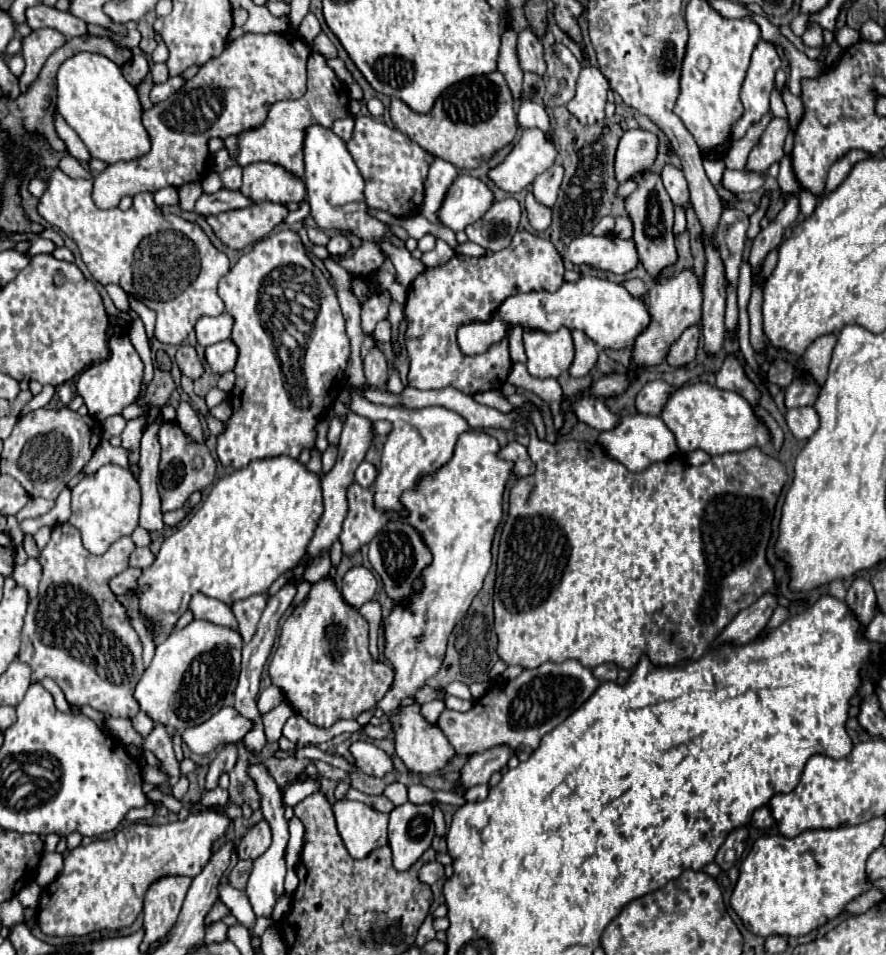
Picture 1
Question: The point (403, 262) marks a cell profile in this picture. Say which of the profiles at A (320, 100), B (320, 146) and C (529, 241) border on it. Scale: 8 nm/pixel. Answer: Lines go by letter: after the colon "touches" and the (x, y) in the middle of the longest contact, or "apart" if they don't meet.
A: apart
B: touches (390, 242)
C: touches (417, 276)

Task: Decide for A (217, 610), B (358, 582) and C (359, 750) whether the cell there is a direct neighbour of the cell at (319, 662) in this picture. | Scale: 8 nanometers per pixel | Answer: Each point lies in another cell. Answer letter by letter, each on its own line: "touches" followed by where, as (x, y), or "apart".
A: apart
B: touches (347, 602)
C: apart

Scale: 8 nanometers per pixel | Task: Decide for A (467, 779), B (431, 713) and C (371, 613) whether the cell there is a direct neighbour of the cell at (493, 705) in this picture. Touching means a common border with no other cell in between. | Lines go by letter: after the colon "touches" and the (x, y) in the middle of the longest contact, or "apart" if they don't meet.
A: touches (495, 746)
B: touches (440, 715)
C: apart

